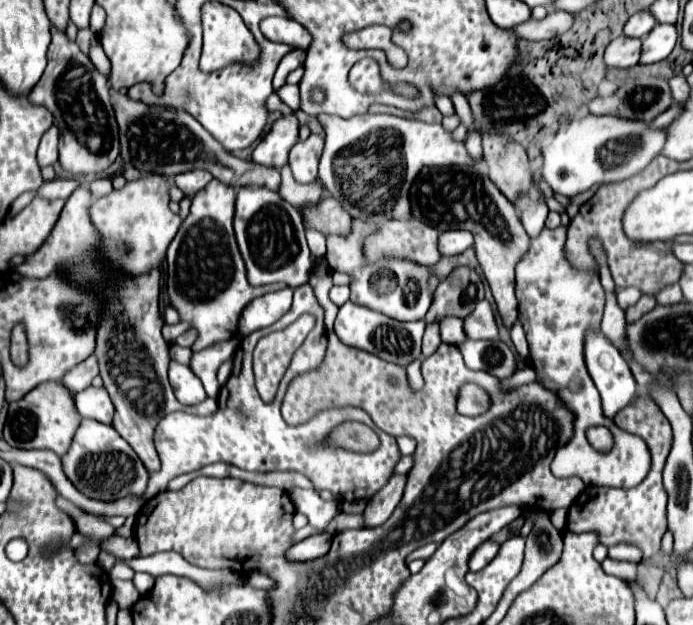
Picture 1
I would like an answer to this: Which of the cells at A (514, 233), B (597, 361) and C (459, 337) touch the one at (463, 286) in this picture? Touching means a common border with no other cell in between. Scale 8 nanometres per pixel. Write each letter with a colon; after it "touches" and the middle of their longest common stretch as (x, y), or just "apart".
A: touches (481, 276)
B: apart
C: touches (452, 316)

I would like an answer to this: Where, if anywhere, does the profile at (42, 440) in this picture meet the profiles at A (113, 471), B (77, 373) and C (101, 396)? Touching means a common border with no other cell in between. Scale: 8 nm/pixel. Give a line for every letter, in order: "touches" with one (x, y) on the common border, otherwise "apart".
A: touches (72, 437)
B: touches (66, 387)
C: touches (75, 406)

